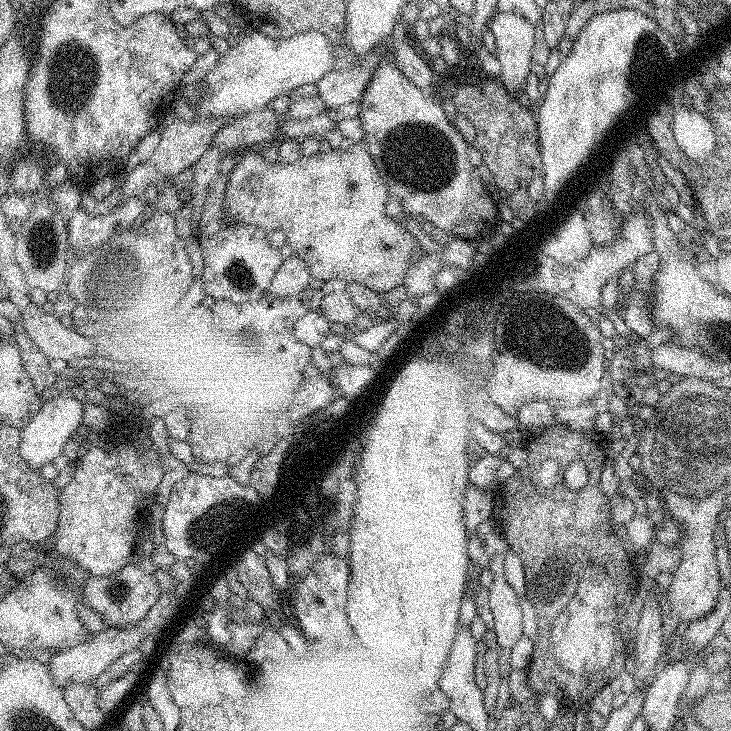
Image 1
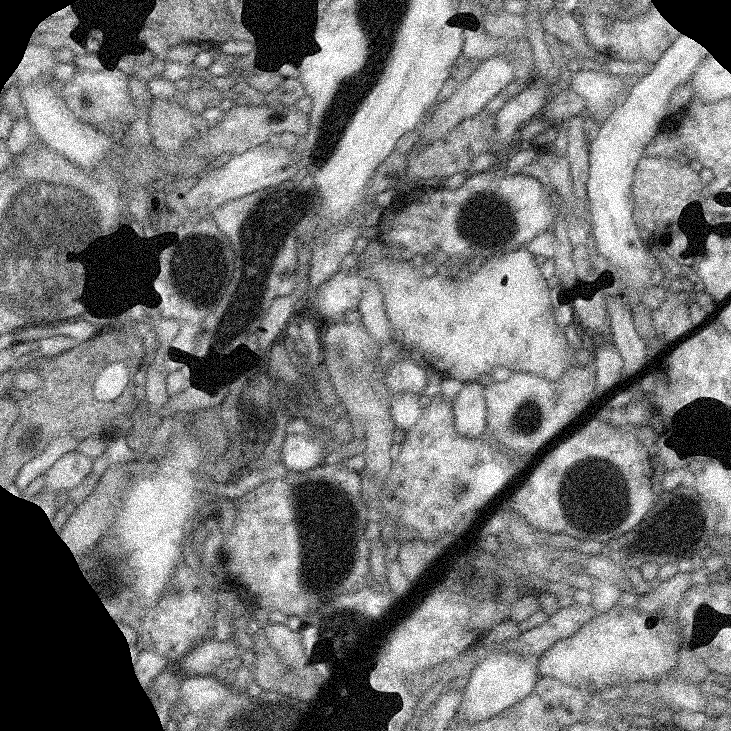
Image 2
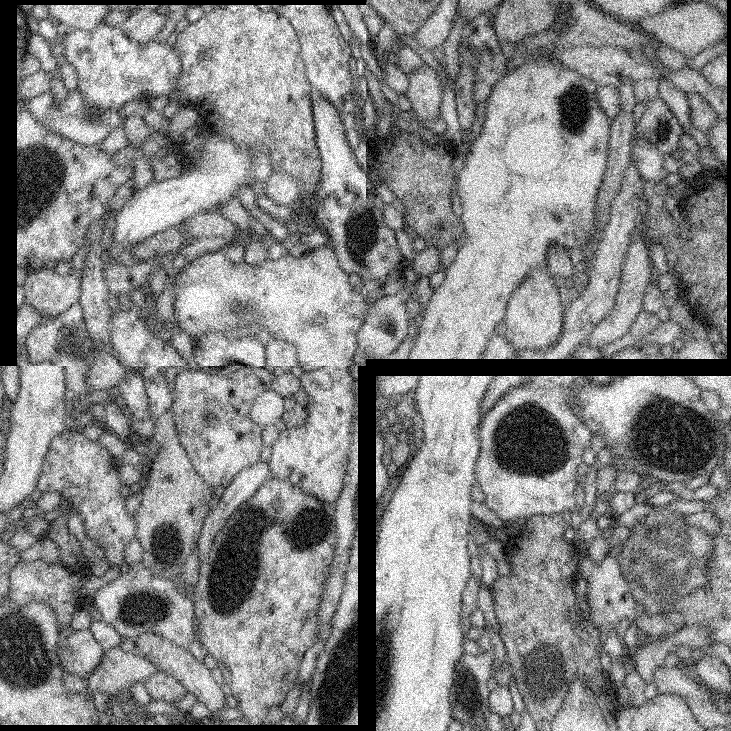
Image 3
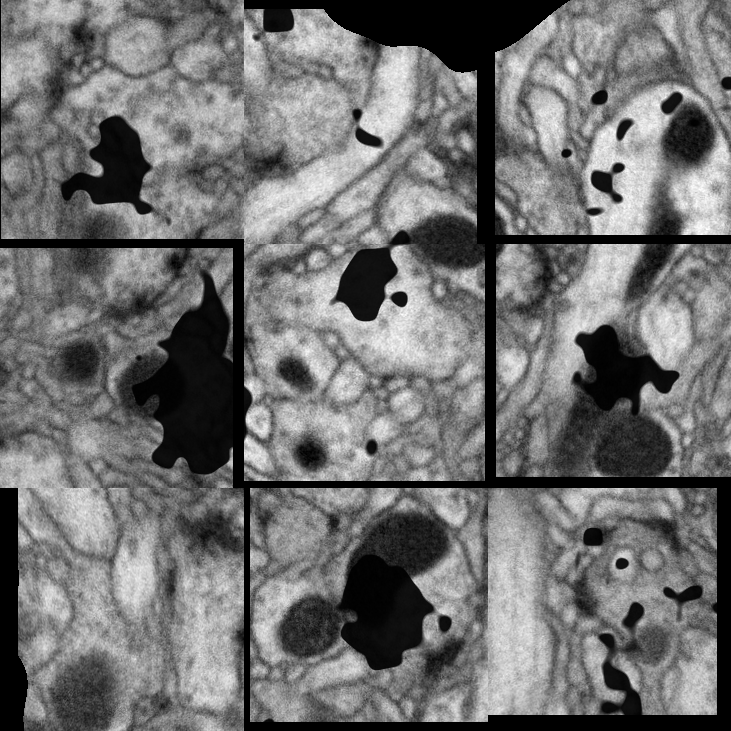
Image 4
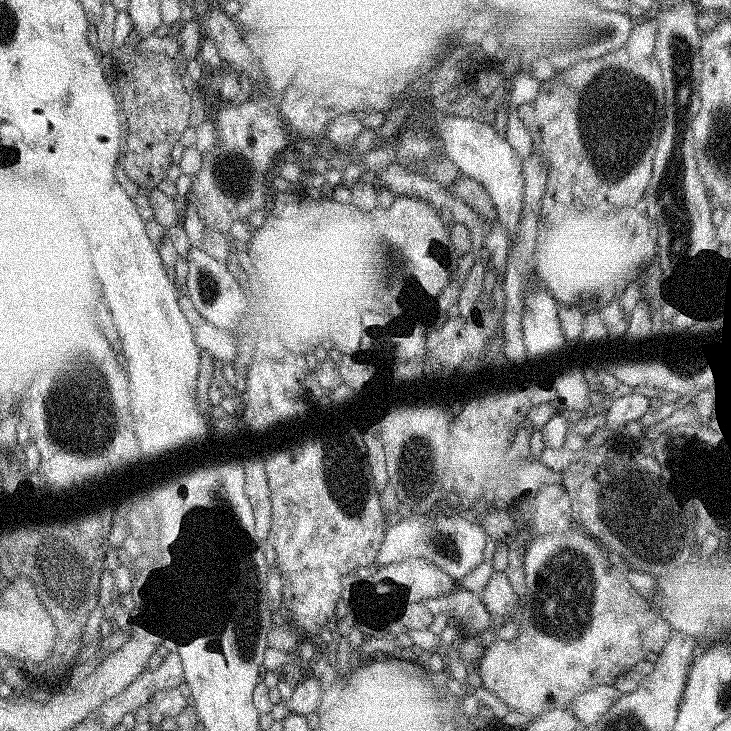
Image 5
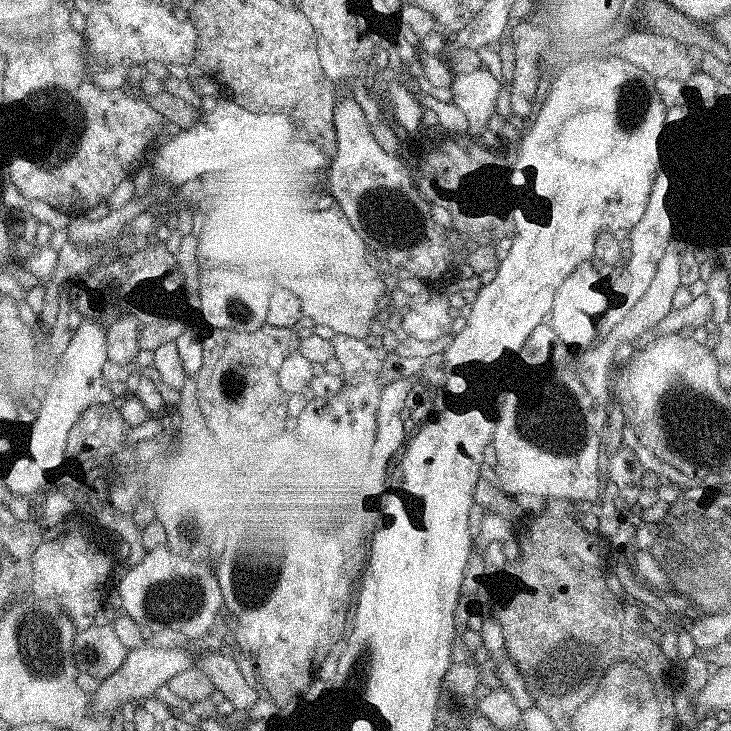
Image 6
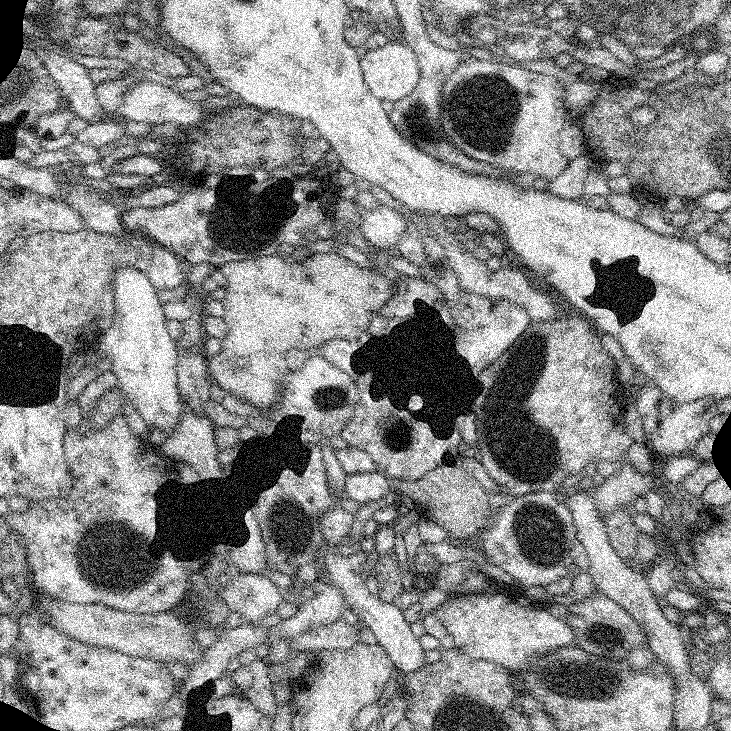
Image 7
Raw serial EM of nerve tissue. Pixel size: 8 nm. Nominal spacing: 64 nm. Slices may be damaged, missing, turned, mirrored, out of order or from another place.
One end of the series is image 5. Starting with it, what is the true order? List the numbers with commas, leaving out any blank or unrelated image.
5, 3, 6, 7, 1, 4, 2

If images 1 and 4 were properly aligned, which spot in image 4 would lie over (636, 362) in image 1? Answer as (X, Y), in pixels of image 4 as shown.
(712, 455)

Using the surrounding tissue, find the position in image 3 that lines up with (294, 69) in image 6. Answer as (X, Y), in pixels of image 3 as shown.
(278, 77)

